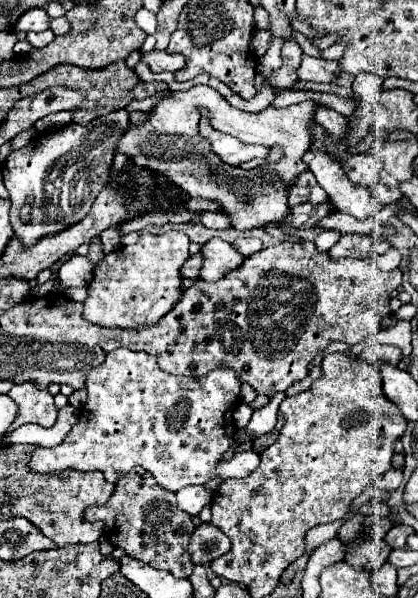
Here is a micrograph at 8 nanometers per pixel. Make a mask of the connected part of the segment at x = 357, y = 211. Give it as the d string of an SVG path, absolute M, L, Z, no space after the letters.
M317 129L315 137L315 145L303 159L309 171L315 175L317 183L327 191L329 199L341 213L347 213L359 221L369 219L371 209L377 209L377 201L369 195L367 187L359 187L345 177L345 173L341 171L341 163L329 159L321 145L323 129Z

